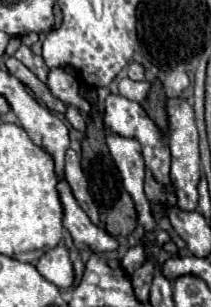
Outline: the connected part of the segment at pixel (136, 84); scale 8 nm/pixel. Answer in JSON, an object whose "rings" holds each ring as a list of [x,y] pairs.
{"rings":[[[126,77],[118,83],[118,89],[120,89],[122,97],[142,103],[150,93],[150,83],[148,81],[132,81]]]}

